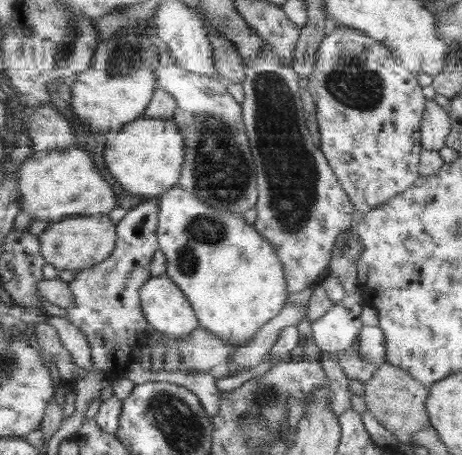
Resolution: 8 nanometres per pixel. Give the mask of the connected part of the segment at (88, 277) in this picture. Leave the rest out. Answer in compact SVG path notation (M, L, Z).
M150 198L148 202L130 209L128 214L117 224L116 248L112 251L112 256L94 268L86 268L77 272L74 279L69 282L69 287L75 296L75 307L66 310L66 317L72 324L81 328L88 337L92 347L93 366L103 372L109 382L121 378L128 365L136 360L137 351L148 347L151 339L151 324L145 317L141 304L141 288L153 277L152 260L160 251L159 207L159 198Z

